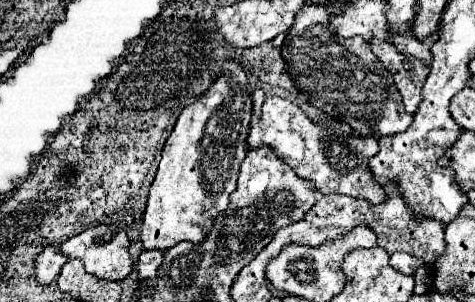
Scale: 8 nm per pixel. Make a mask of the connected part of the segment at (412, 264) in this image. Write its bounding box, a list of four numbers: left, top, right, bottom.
[390,253,424,275]

